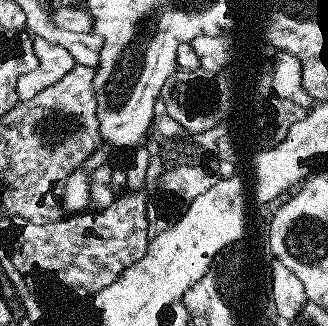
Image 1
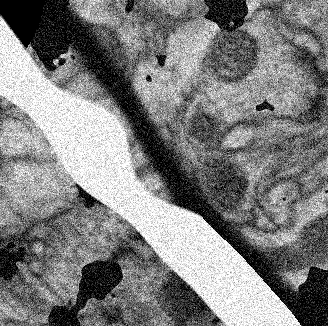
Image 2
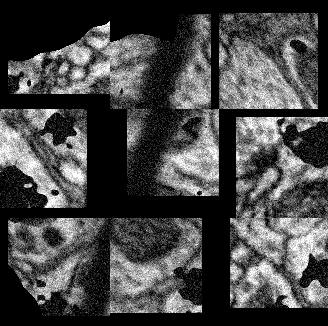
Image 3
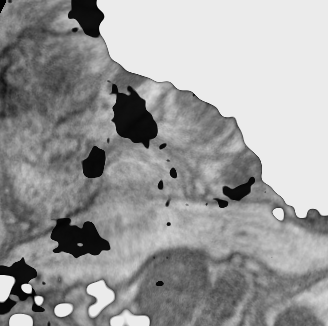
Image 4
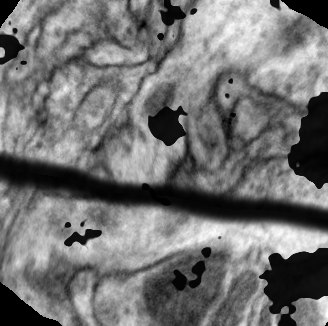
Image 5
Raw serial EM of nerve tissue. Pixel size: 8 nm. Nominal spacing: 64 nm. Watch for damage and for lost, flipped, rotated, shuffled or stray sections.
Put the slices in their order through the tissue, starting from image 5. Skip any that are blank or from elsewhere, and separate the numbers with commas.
5, 4, 1, 2, 3

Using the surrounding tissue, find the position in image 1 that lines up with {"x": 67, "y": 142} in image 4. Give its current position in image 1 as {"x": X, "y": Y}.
{"x": 89, "y": 196}

